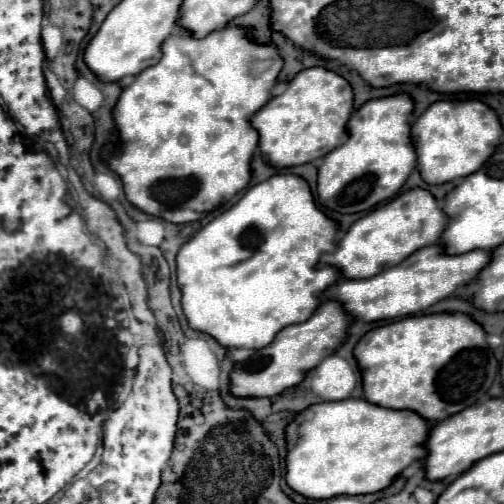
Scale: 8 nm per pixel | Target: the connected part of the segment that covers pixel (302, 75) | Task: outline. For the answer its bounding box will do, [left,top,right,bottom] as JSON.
[251,66,353,168]

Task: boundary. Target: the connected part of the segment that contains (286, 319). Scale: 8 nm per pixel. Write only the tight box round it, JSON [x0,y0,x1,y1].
[177,174,341,348]

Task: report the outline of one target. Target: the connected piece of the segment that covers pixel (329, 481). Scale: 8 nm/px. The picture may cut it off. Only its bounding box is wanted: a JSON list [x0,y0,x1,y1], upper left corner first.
[287,398,429,500]

